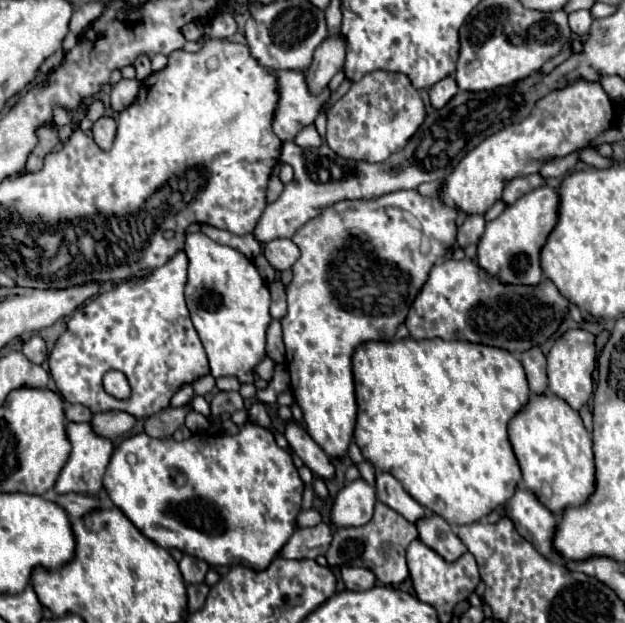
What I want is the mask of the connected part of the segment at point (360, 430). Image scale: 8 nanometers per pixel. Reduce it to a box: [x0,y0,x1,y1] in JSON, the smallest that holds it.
[353,339,531,525]

